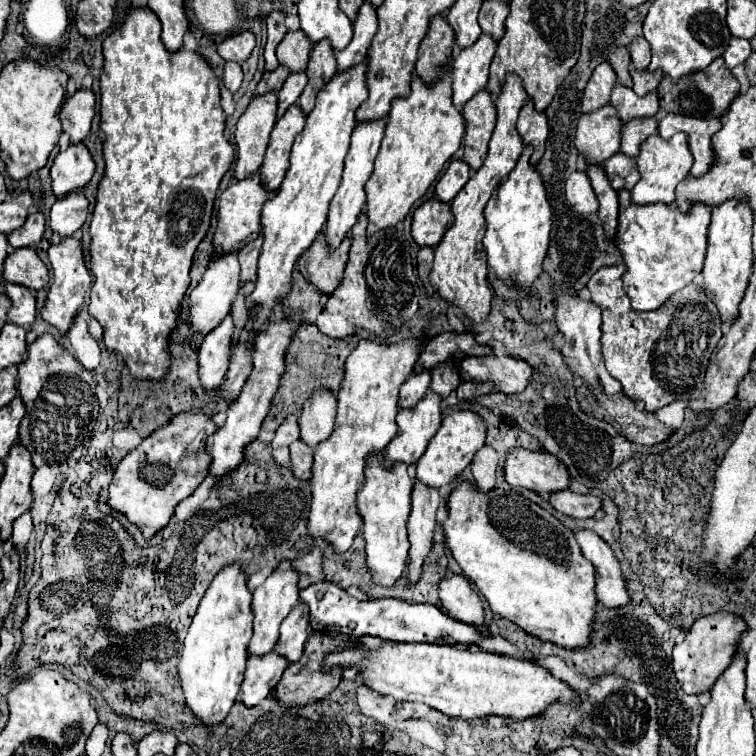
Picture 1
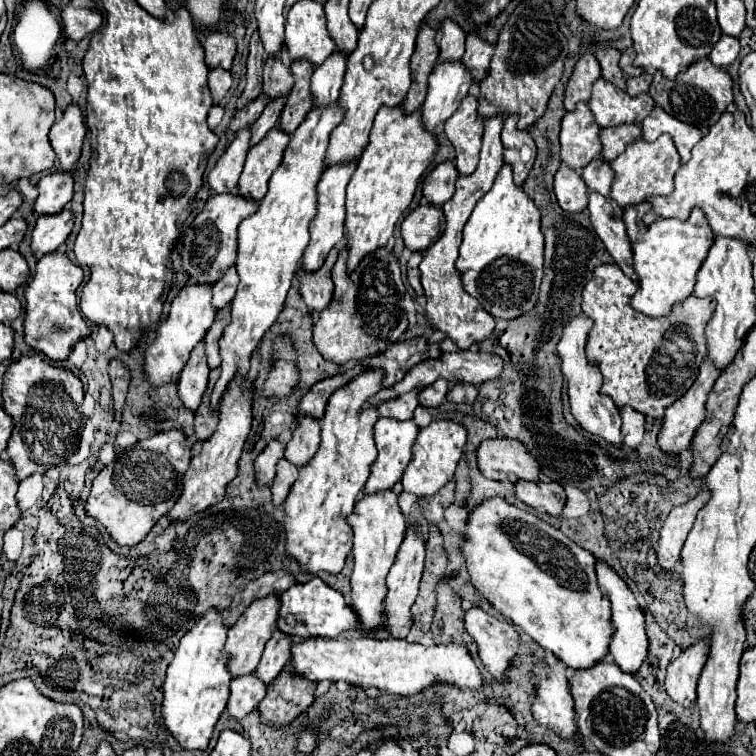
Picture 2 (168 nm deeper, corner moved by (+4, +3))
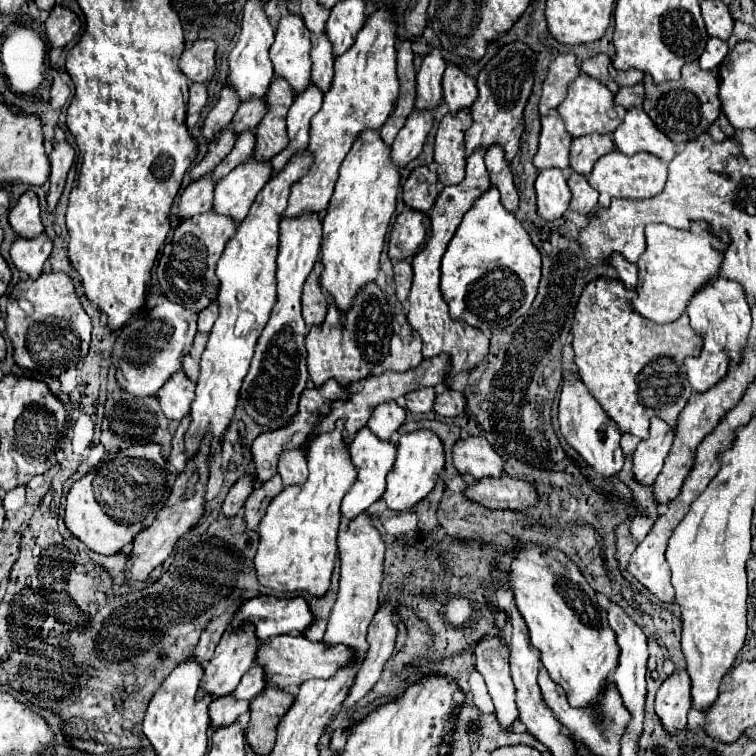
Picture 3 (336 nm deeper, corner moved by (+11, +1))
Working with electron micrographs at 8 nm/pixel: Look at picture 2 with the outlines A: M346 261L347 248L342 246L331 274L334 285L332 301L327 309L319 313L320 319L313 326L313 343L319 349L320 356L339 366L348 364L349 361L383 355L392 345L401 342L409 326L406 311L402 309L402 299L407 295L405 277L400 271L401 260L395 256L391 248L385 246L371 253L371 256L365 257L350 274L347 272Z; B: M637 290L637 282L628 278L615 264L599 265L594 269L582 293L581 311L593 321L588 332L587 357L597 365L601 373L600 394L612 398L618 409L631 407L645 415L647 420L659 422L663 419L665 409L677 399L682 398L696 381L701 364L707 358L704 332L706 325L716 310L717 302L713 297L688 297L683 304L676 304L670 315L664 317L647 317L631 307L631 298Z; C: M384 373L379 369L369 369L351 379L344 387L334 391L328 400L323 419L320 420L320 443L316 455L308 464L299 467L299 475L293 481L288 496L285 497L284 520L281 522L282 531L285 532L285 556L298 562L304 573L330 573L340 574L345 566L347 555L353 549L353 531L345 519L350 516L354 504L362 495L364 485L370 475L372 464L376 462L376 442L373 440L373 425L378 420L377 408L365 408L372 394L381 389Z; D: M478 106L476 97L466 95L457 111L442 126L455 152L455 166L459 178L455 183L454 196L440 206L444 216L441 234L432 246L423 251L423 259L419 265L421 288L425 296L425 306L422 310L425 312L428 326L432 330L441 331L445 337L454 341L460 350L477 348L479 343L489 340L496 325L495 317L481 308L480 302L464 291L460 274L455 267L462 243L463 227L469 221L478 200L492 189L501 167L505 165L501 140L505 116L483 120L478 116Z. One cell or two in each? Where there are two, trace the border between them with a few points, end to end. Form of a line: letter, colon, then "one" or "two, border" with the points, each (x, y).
A: one
B: one
C: one
D: two, border (485, 120), (478, 162), (469, 174), (459, 176)

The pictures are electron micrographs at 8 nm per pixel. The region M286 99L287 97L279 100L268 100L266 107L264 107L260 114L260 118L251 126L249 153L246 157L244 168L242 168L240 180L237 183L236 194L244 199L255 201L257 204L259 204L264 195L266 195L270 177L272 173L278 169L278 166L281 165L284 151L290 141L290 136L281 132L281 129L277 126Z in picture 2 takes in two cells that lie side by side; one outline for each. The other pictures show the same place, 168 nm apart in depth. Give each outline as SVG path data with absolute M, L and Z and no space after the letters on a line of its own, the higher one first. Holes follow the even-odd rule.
M287 97L279 100L272 100L266 104L260 118L251 126L250 148L262 141L264 136L277 126L281 110L283 109Z
M279 126L268 131L264 139L249 148L244 168L237 183L239 197L259 204L268 191L270 177L281 165L290 136L281 132Z

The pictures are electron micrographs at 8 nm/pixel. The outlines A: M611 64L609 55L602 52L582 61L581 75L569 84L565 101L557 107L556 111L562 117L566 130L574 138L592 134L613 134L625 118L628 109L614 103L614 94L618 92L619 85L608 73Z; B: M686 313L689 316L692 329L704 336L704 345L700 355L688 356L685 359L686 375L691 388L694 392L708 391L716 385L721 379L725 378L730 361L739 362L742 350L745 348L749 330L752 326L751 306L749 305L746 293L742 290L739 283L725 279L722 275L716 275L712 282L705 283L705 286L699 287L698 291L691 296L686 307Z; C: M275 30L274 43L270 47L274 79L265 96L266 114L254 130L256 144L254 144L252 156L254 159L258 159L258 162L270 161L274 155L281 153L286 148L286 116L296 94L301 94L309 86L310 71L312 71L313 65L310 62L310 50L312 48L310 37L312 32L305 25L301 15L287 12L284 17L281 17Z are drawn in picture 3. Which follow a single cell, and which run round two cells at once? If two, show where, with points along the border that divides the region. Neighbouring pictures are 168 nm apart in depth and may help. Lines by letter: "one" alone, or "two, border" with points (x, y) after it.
A: two, border (582, 72), (600, 80), (613, 94)
B: one
C: two, border (274, 76), (282, 77), (295, 94)

